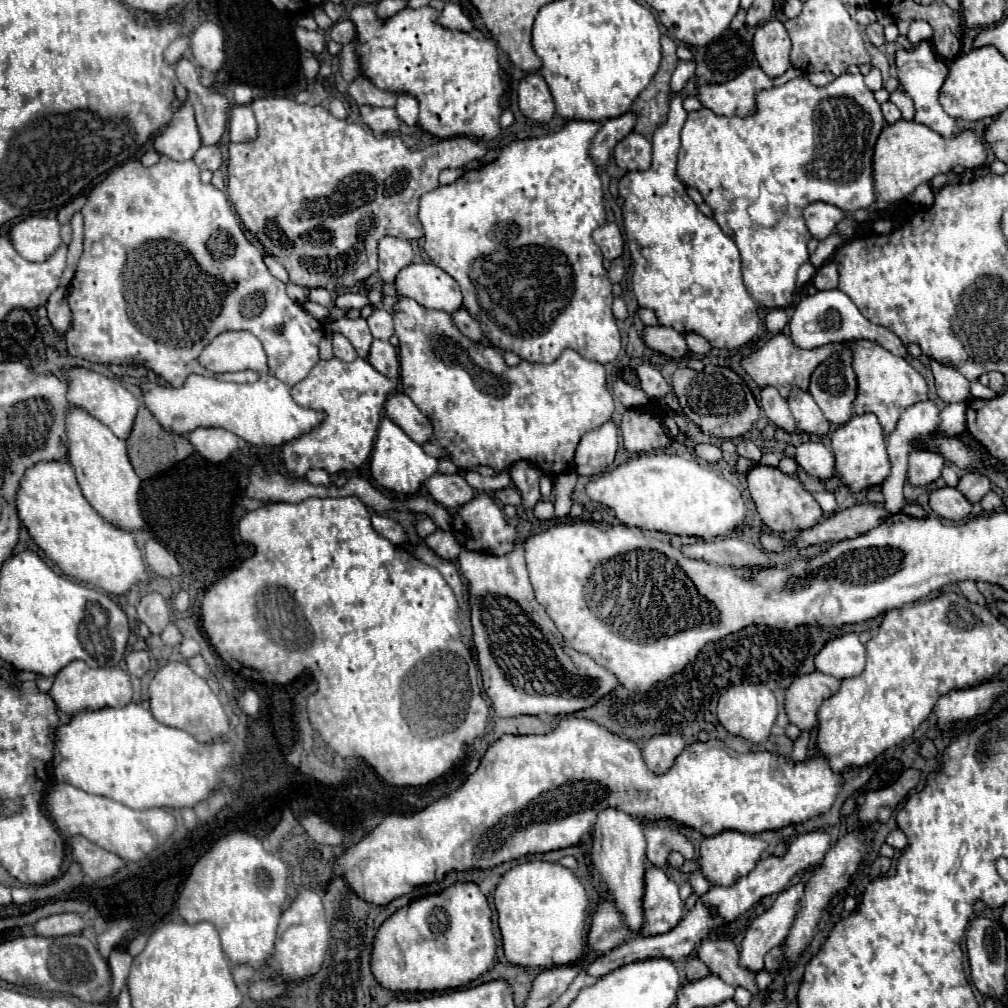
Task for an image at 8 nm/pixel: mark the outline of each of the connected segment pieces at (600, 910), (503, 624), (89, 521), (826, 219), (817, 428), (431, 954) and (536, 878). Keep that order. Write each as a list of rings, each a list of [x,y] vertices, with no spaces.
[[[611,900],[597,906],[597,912],[593,916],[591,932],[589,932],[589,946],[591,950],[605,954],[619,944],[625,942],[627,936],[635,936],[621,920],[621,912],[617,912],[615,904]]]
[[[521,546],[499,558],[461,550],[459,568],[469,582],[473,642],[483,688],[497,716],[571,714],[617,688],[619,682],[609,670],[565,646],[557,626],[535,600]]]
[[[51,460],[51,462],[37,462],[35,466],[31,466],[25,472],[25,476],[21,478],[19,488],[17,488],[17,512],[19,512],[21,522],[29,530],[29,536],[33,538],[33,542],[67,576],[73,576],[73,578],[83,580],[87,584],[93,584],[97,588],[103,588],[109,594],[125,594],[135,582],[139,582],[139,580],[147,582],[149,580],[149,576],[145,572],[145,562],[141,558],[141,552],[139,552],[139,548],[135,544],[133,534],[105,522],[91,508],[91,504],[81,494],[81,488],[79,488],[77,480],[75,480],[73,466],[69,462]]]
[[[813,202],[805,208],[803,216],[805,216],[807,228],[813,234],[813,238],[823,240],[823,238],[827,238],[829,234],[833,234],[837,230],[837,224],[845,218],[845,212],[839,210],[833,204]]]
[[[793,388],[793,392],[787,398],[791,414],[797,422],[797,426],[811,434],[811,436],[825,436],[829,432],[829,422],[825,420],[823,412],[819,410],[819,406],[815,404],[813,396],[805,390]]]
[[[455,882],[439,894],[413,900],[377,930],[373,976],[393,992],[433,992],[459,988],[481,976],[495,960],[491,908],[475,882]]]
[[[529,860],[511,868],[495,890],[505,958],[527,968],[571,966],[587,956],[587,908],[583,882],[557,862]]]

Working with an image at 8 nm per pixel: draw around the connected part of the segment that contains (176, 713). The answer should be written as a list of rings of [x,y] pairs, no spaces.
[[[169,662],[157,670],[149,684],[149,702],[155,720],[173,728],[193,732],[197,740],[215,740],[225,736],[229,730],[229,718],[225,716],[219,698],[213,694],[209,684],[201,676],[197,676],[185,662]]]

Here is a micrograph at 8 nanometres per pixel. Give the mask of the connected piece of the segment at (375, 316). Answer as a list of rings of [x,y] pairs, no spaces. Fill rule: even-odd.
[[[375,308],[373,314],[367,318],[367,324],[371,328],[373,338],[381,338],[381,340],[389,340],[393,336],[393,318],[387,310],[383,308]]]

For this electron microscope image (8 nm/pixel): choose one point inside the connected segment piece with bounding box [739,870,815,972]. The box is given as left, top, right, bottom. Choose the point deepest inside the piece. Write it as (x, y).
(769, 930)

